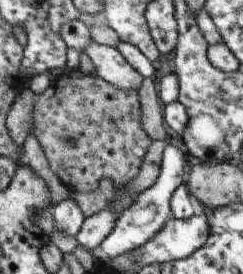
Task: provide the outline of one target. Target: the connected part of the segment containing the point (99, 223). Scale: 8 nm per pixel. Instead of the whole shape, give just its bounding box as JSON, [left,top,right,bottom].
[75,208,116,250]

